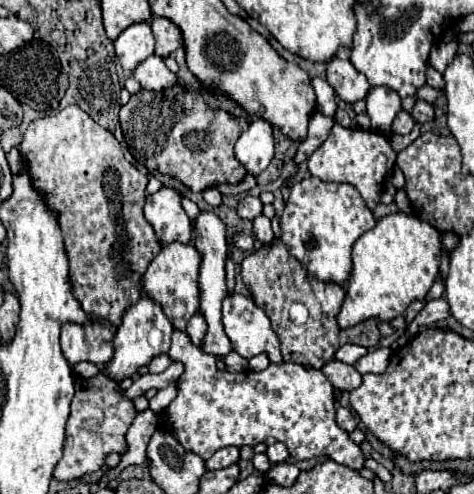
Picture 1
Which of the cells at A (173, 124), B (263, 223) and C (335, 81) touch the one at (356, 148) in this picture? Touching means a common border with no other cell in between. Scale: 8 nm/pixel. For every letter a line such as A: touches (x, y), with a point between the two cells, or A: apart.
A: apart
B: apart
C: apart

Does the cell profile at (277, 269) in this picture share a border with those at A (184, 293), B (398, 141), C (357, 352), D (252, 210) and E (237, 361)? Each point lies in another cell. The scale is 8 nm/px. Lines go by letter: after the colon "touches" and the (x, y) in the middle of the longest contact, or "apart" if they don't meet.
A: apart
B: apart
C: touches (349, 343)
D: apart
E: apart

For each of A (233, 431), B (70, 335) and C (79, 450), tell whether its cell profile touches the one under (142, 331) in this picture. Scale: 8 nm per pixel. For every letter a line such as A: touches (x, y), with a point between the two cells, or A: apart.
A: touches (170, 341)
B: touches (113, 349)
C: touches (109, 377)

